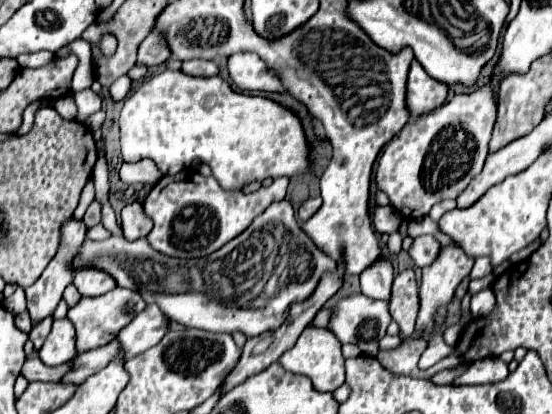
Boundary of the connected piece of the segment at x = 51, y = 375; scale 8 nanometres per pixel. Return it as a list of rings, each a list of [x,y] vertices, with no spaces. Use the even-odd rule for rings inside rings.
[[[33,357],[33,359],[27,359],[23,363],[23,369],[21,369],[21,375],[33,383],[33,381],[47,381],[47,383],[57,383],[61,379],[61,375],[65,375],[69,371],[73,363],[65,363],[65,365],[59,365],[59,367],[45,367],[41,363],[39,357]]]

